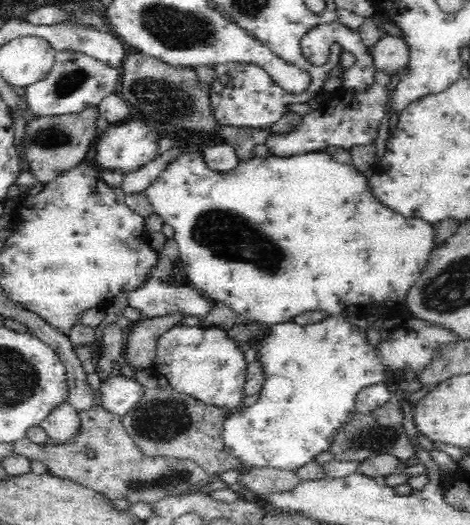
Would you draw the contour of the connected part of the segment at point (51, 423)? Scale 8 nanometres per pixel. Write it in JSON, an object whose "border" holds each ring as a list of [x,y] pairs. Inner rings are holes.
{"border":[[[67,400],[55,408],[41,424],[47,434],[48,441],[41,443],[43,449],[59,447],[61,444],[71,443],[80,434],[81,417]]]}

